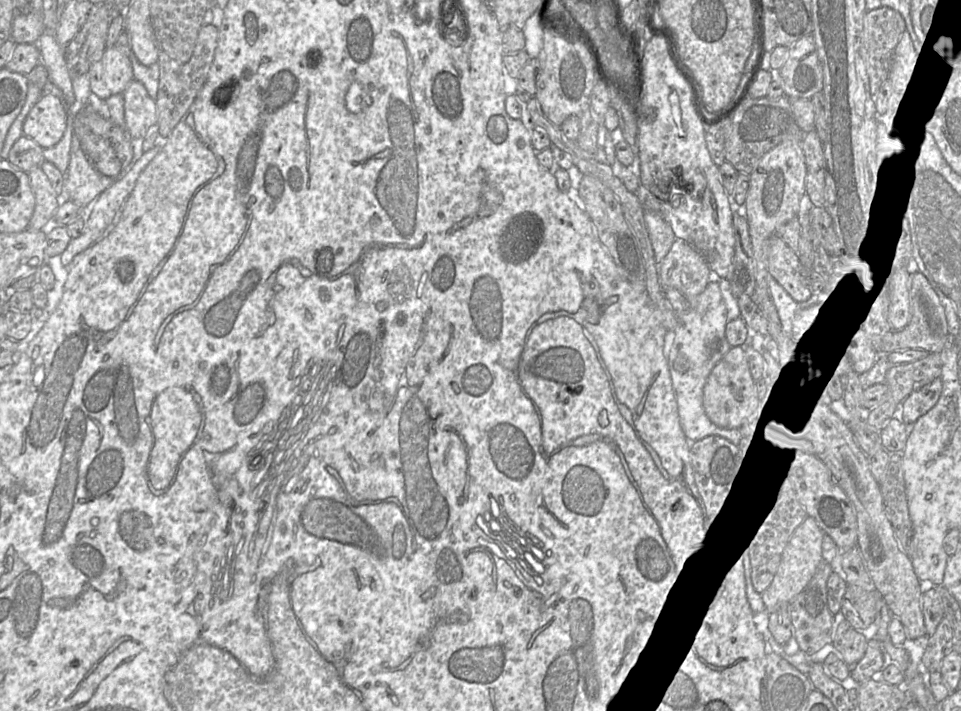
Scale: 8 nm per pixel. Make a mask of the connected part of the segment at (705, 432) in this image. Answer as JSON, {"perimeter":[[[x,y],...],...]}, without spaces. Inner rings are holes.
{"perimeter":[[[721,279],[719,283],[709,282],[704,291],[689,302],[690,307],[687,311],[676,313],[678,323],[674,329],[675,339],[667,356],[681,429],[690,442],[708,436],[720,436],[738,445],[747,436],[742,429],[716,426],[705,413],[703,396],[709,375],[731,348],[725,337],[725,328],[729,321],[740,318],[739,306],[732,294],[728,279]]]}

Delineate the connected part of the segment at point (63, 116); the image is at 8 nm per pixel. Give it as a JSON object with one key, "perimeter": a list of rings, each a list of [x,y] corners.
{"perimeter":[[[43,94],[27,114],[22,131],[43,149],[56,145],[67,127],[67,103],[52,95]]]}

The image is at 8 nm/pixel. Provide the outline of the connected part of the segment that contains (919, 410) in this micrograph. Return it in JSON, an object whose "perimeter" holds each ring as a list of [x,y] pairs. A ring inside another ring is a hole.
{"perimeter":[[[941,377],[931,383],[913,391],[902,402],[896,413],[896,418],[907,425],[913,425],[918,418],[927,413],[938,401],[942,391]]]}

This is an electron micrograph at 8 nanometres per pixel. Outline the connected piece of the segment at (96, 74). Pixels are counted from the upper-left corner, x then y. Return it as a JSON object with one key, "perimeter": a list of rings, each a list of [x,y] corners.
{"perimeter":[[[114,46],[106,47],[101,58],[89,69],[90,90],[102,100],[123,93],[133,78],[133,67],[127,55]]]}

